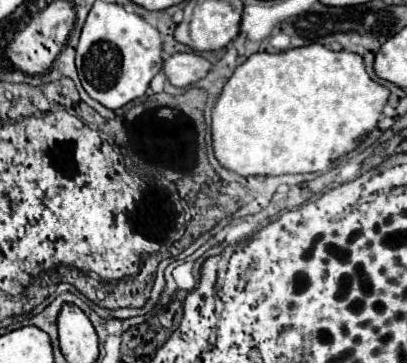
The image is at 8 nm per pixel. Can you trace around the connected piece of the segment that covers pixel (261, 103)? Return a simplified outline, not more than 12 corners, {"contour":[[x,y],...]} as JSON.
{"contour":[[252,54],[212,108],[240,176],[326,172],[388,94],[362,56]]}

